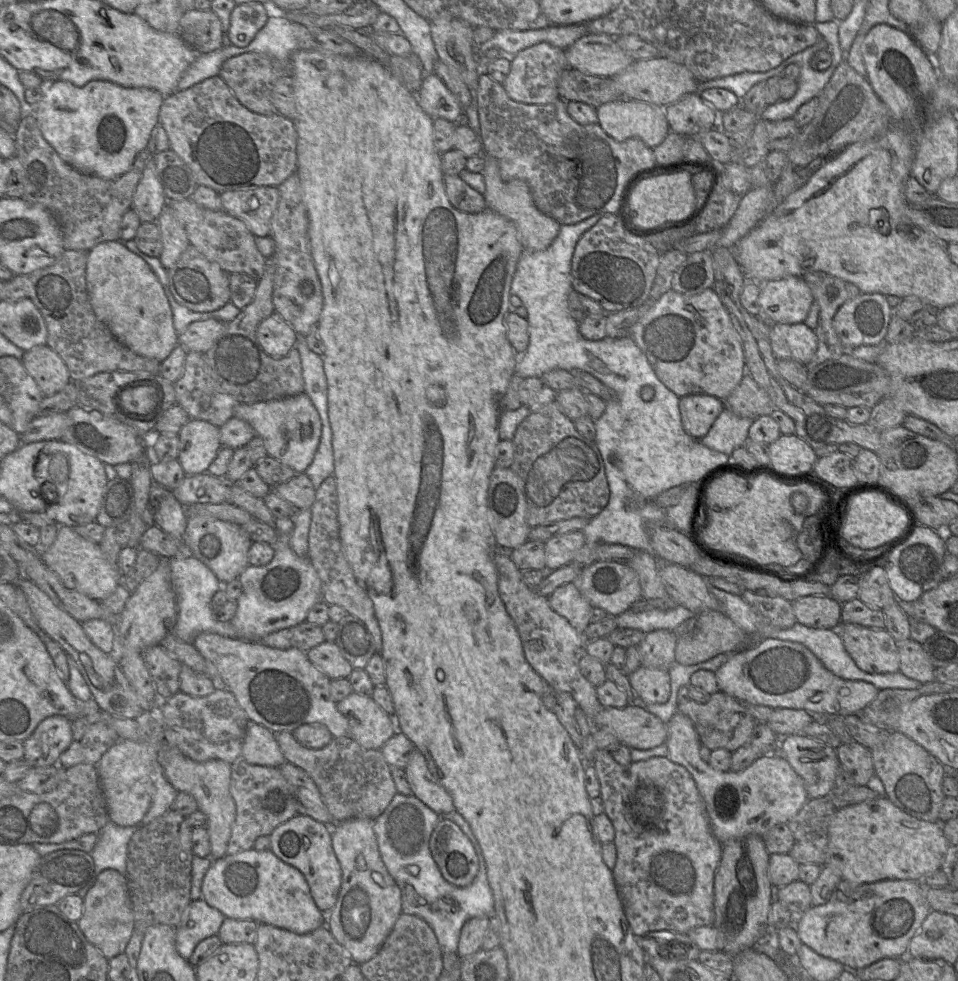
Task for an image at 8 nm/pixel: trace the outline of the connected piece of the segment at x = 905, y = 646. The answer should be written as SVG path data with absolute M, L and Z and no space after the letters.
M912 638L897 643L900 671L908 678L922 684L935 681L935 667L927 658L922 644Z

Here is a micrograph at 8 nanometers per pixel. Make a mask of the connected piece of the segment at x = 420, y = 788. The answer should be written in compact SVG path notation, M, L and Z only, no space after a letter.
M416 749L412 753L405 771L412 794L430 809L441 816L456 810L451 795L431 774L422 752Z

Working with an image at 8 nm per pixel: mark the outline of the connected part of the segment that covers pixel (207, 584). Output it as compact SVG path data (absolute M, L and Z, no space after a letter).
M188 552L171 558L169 564L177 600L177 622L173 633L182 641L189 643L192 643L196 635L204 632L237 638L237 632L232 623L218 621L211 606L213 596L223 587L217 576Z

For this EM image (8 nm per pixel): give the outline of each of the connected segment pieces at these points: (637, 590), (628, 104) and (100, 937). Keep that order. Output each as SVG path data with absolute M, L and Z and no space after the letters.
M597 561L585 566L573 583L593 607L604 609L610 616L622 614L643 599L639 577L626 562Z
M619 99L600 105L598 124L616 141L640 138L648 147L661 144L670 132L664 107L634 99Z
M114 869L102 871L84 898L83 914L77 923L86 939L108 960L124 953L135 930L126 876Z

